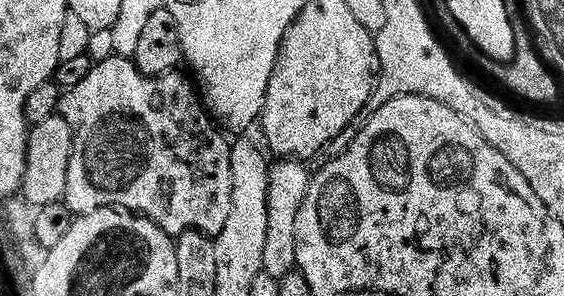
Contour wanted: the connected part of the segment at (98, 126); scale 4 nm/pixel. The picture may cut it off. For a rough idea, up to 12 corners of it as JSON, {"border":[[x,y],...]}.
{"border":[[134,60],[62,94],[72,214],[225,231],[232,142]]}

